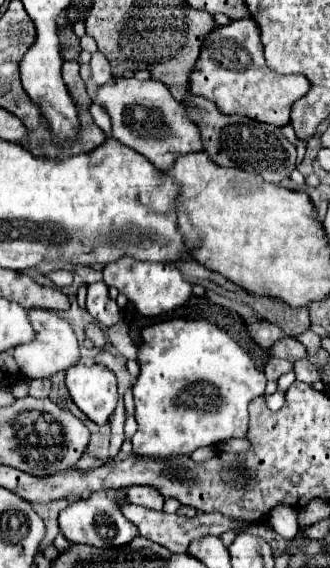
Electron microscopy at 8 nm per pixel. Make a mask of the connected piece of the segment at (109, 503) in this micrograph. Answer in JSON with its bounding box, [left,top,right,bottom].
[59,489,137,549]

